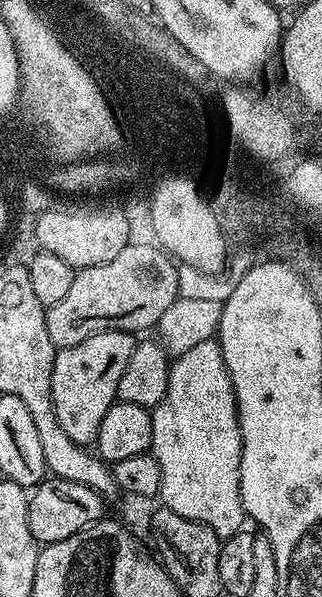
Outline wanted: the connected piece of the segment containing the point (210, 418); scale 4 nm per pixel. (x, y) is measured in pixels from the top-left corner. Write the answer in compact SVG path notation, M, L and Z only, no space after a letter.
M216 339L200 342L191 350L176 357L169 365L169 385L163 402L152 409L153 447L151 455L159 462L161 471L160 503L183 518L203 522L215 530L217 537L229 539L242 531L246 523L245 507L241 505L239 478L241 477L241 427L237 417L237 399L223 362L223 350Z

